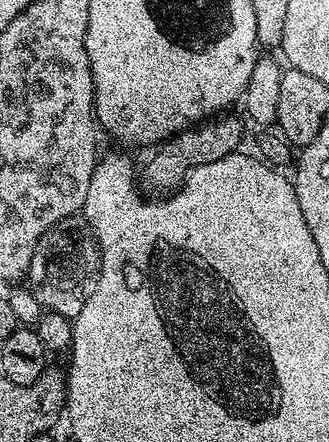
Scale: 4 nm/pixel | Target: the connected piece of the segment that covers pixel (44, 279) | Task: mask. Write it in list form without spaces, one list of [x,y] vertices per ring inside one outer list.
[[[80,214],[69,215],[59,221],[35,245],[27,284],[33,290],[33,299],[42,303],[45,311],[54,311],[70,321],[76,319],[95,289],[97,275],[101,272],[101,251],[89,224]]]

